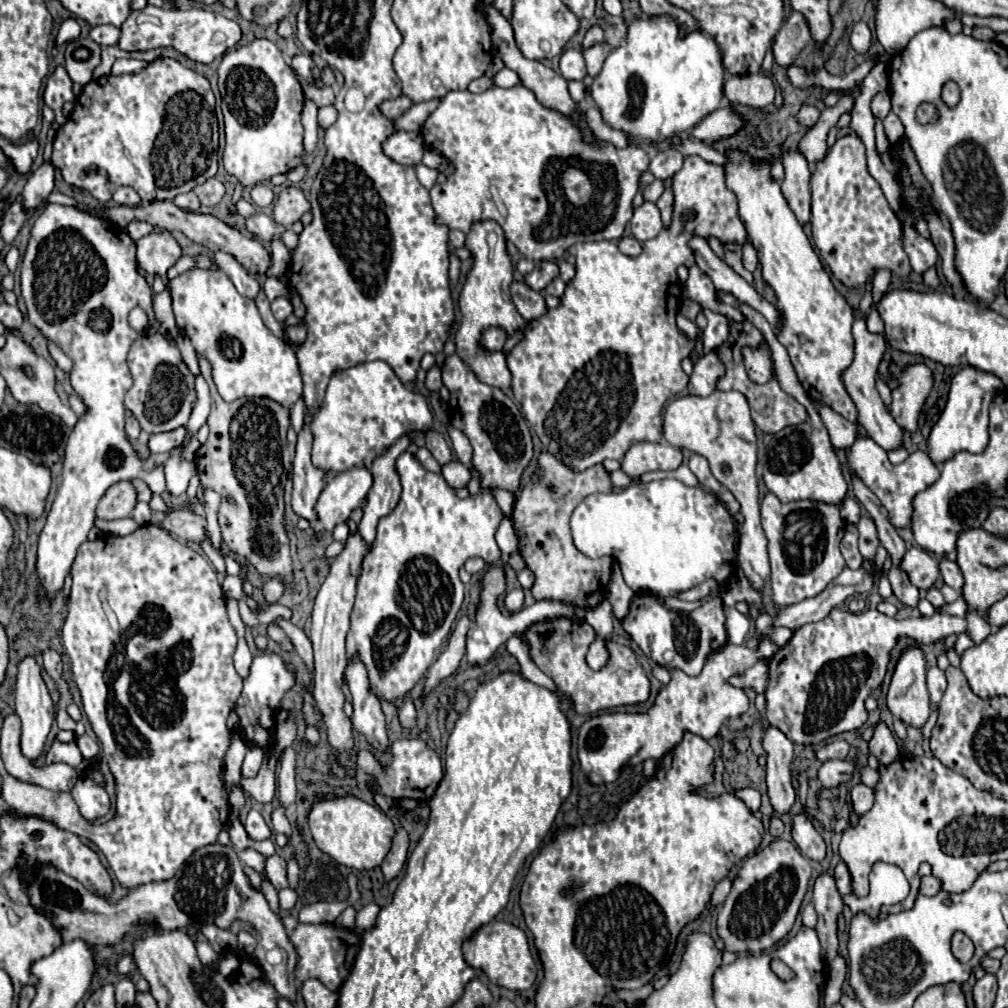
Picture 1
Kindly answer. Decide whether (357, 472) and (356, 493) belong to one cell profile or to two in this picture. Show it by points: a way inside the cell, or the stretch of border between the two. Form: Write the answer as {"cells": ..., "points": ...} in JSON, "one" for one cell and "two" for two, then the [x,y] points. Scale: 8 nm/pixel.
{"cells":"one","points":[[356,483]]}

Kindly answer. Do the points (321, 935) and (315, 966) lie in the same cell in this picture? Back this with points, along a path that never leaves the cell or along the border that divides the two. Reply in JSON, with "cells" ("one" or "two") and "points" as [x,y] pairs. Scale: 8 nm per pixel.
{"cells":"one","points":[[311,965]]}

